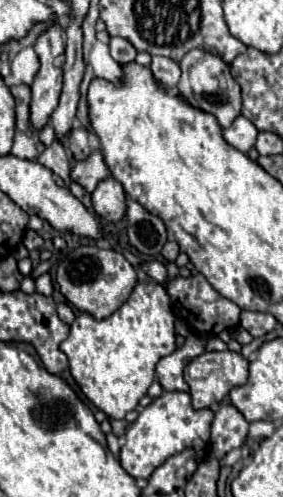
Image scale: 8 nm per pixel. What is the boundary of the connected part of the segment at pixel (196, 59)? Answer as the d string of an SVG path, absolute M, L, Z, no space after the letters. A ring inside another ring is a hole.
M191 49L181 59L181 81L177 85L179 95L197 109L213 113L221 127L229 127L233 119L241 113L241 87L231 77L229 65L219 57L203 49Z

